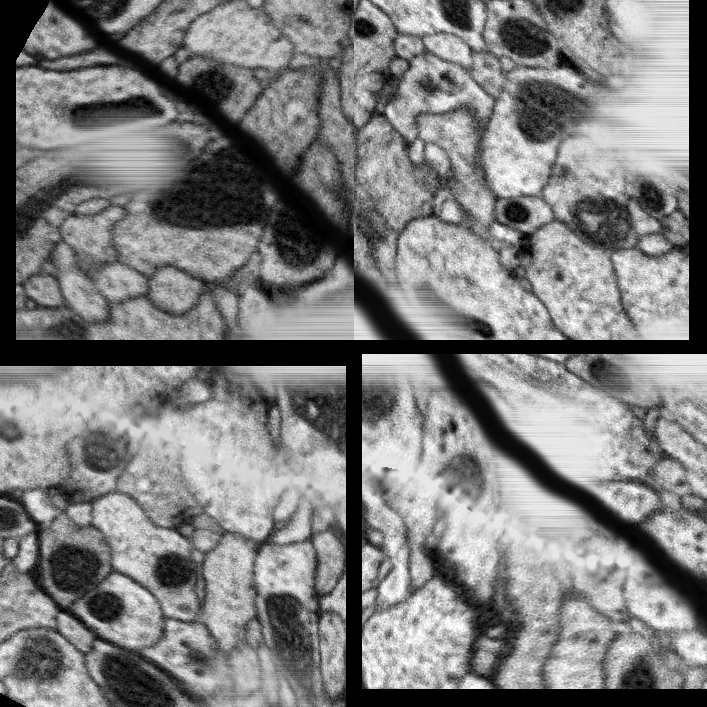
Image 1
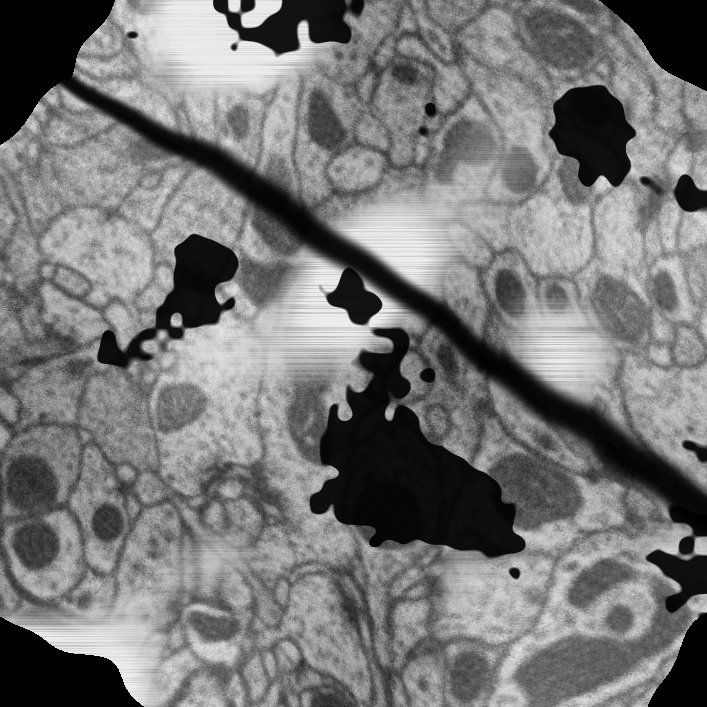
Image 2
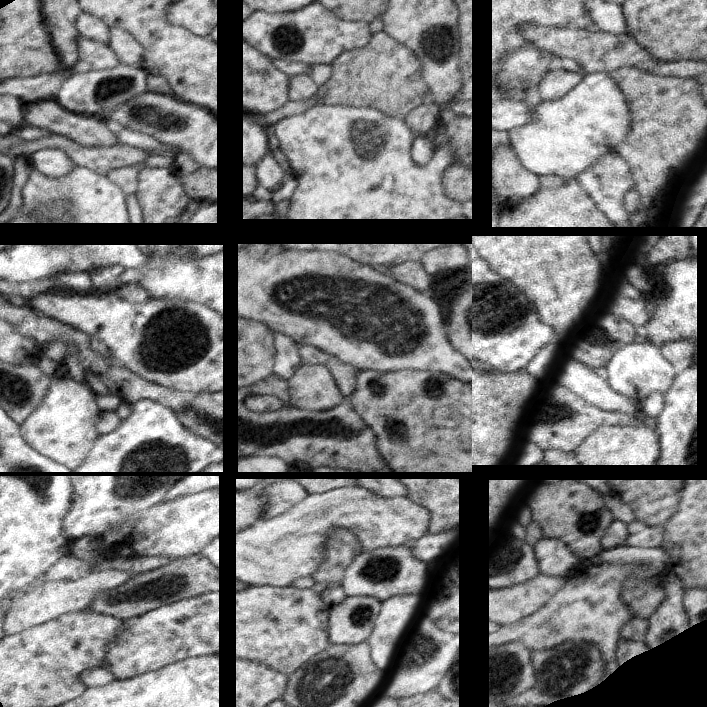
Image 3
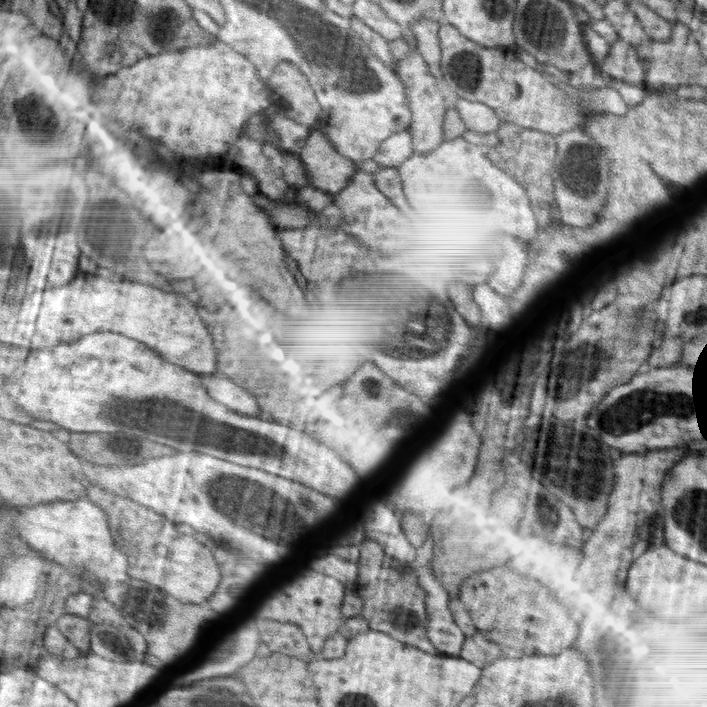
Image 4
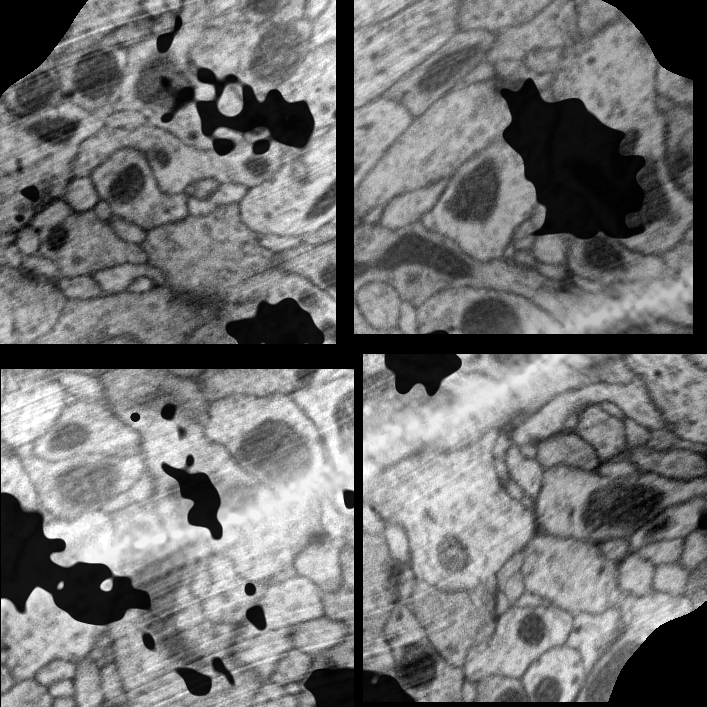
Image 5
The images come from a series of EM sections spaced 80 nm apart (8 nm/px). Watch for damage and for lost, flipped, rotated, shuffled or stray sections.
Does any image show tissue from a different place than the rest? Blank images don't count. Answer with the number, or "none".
none

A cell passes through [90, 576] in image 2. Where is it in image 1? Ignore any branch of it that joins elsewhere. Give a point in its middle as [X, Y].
[187, 655]

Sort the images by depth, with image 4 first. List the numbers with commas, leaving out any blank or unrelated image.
4, 1, 5, 3, 2

